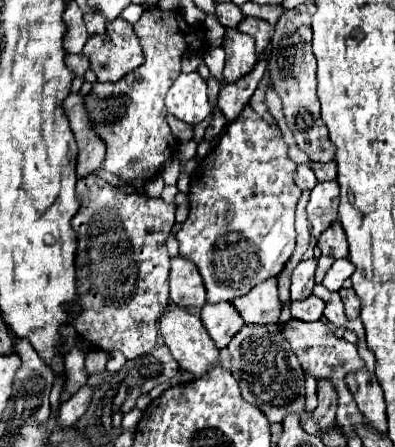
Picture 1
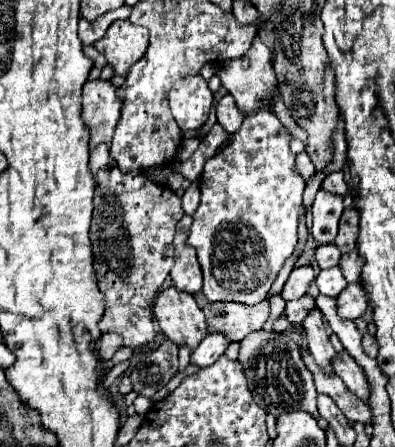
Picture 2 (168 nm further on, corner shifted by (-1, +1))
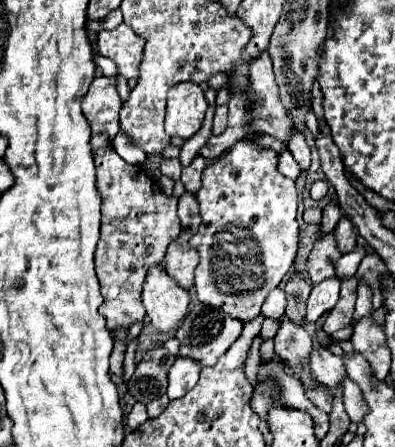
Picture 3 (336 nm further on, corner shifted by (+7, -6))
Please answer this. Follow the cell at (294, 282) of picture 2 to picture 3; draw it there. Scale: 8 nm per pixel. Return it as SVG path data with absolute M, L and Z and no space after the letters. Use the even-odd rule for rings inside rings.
M278 287L274 289L268 299L264 301L264 307L262 307L262 313L264 317L270 317L270 319L278 319L284 315L284 309L286 309L286 297L284 297L284 291Z

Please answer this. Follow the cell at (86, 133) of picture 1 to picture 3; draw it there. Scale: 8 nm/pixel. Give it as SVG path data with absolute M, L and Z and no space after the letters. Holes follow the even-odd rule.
M96 77L82 101L82 111L90 121L92 133L108 133L110 139L120 131L120 107L122 99L116 91L116 77Z

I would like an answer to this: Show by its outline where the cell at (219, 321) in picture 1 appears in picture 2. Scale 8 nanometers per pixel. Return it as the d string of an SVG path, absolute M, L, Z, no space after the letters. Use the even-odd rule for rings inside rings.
M222 332L208 334L208 336L200 342L200 346L192 352L190 362L196 364L196 366L200 366L200 368L206 368L206 366L214 364L214 362L224 354L224 350L228 348L228 344L230 344L230 342L228 342L228 338L226 338Z

